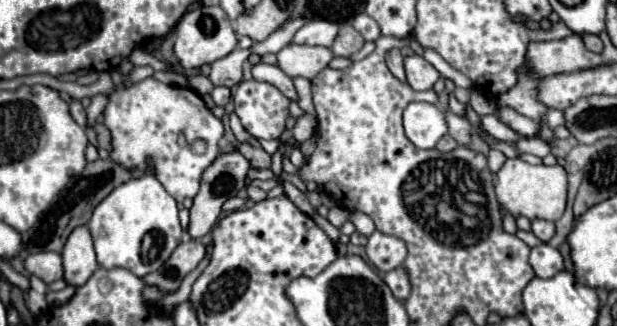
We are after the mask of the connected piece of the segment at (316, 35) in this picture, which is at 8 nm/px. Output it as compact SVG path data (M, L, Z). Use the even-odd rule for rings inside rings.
M313 19L307 21L293 37L291 43L295 45L323 45L323 47L331 47L333 39L337 37L337 23L325 21L325 19Z

